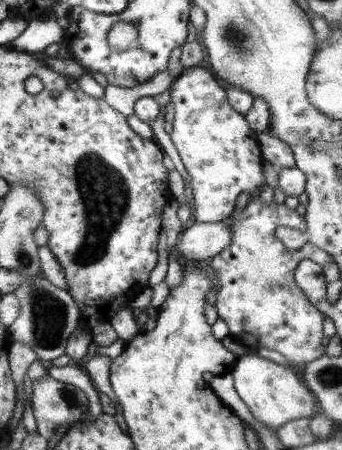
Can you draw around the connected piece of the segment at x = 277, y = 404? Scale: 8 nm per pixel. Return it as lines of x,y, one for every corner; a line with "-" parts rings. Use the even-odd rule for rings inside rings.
244,354
235,361
231,370
234,387
251,414
275,432
286,422
298,418
310,418
317,412
315,395
301,381
292,366
281,365
253,354

